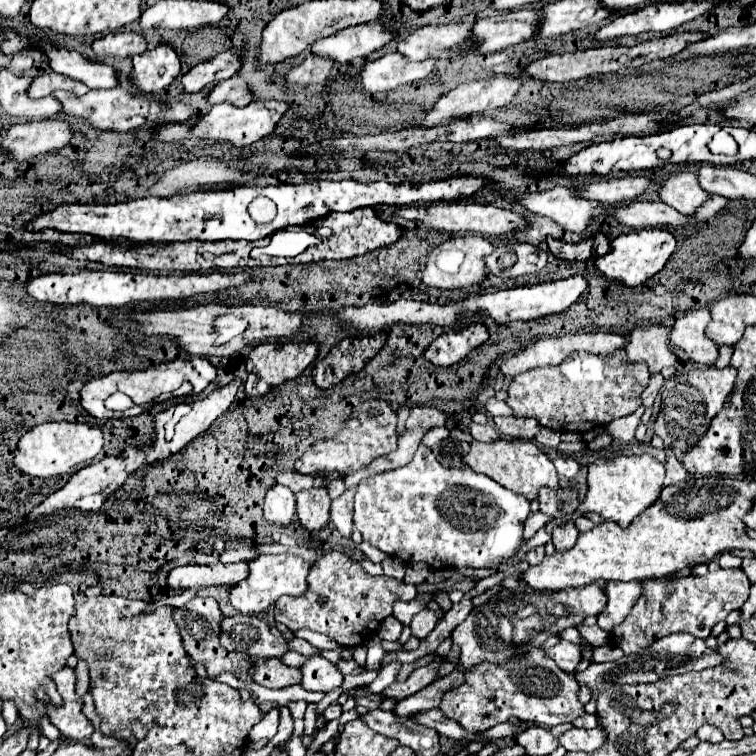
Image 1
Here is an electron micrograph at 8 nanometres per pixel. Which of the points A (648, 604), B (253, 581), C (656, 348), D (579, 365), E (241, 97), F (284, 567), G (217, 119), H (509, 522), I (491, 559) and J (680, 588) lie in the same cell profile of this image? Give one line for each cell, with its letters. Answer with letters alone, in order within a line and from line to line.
A J
B F
C
D
E
G
H I

